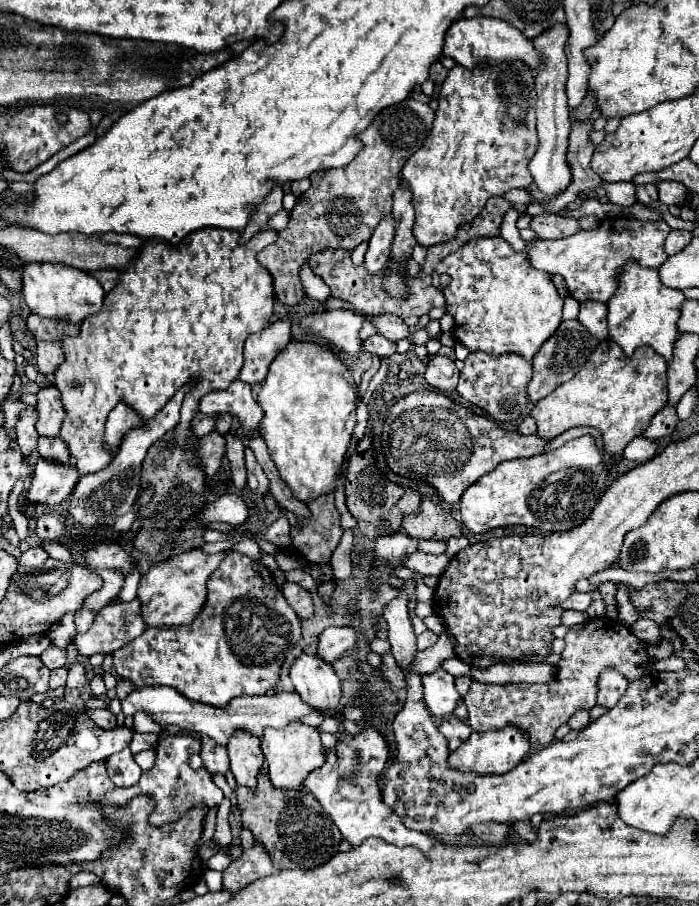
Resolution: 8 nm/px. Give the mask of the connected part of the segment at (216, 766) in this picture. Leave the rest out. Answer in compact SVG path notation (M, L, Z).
M201 738L201 752L199 752L201 760L203 760L203 766L215 774L215 772L221 772L221 774L227 774L229 770L229 758L227 758L227 748L225 746L217 746L217 742L209 740L209 738Z

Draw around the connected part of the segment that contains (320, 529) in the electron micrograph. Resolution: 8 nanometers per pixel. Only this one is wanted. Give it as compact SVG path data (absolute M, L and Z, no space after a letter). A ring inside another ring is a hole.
M333 494L319 496L307 506L313 516L301 518L301 528L291 528L293 548L309 564L327 564L343 534Z

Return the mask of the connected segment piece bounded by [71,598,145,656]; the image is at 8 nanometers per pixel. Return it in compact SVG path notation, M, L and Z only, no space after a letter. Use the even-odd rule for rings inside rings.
M135 598L133 602L105 606L97 614L89 632L75 634L71 644L83 656L91 656L97 652L113 654L143 632L145 624L141 618L141 604Z

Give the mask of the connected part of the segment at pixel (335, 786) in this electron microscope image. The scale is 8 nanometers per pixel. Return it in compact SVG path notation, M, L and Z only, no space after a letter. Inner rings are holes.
M371 726L359 730L357 734L349 734L345 730L339 730L337 734L341 740L337 740L335 748L325 748L325 766L309 772L309 778L305 778L305 790L311 792L329 812L331 820L351 846L359 846L369 836L375 836L395 846L417 846L427 854L437 840L423 832L405 828L397 814L393 814L381 798L379 780L383 776L385 762L389 760L389 746L383 734Z

